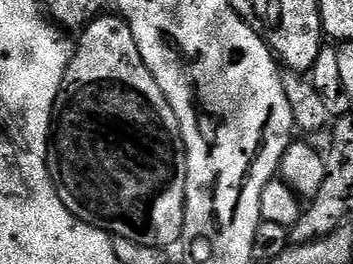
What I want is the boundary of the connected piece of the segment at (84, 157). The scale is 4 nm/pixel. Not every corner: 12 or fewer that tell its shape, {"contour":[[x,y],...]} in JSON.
{"contour":[[94,18],[57,97],[78,218],[176,247],[181,125],[128,22]]}

